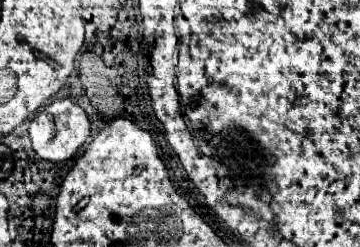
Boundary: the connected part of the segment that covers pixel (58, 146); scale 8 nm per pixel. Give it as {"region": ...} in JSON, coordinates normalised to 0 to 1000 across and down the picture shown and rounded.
{"region":[[[192,397],[153,405],[153,413],[131,421],[81,494],[81,551],[86,551],[92,599],[97,599],[108,640],[136,648],[136,656],[181,656],[181,648],[192,648],[219,607],[219,591],[236,583],[236,567],[247,551],[247,526],[253,526],[253,502],[247,502],[242,462],[231,453],[231,437],[219,437]]]}

